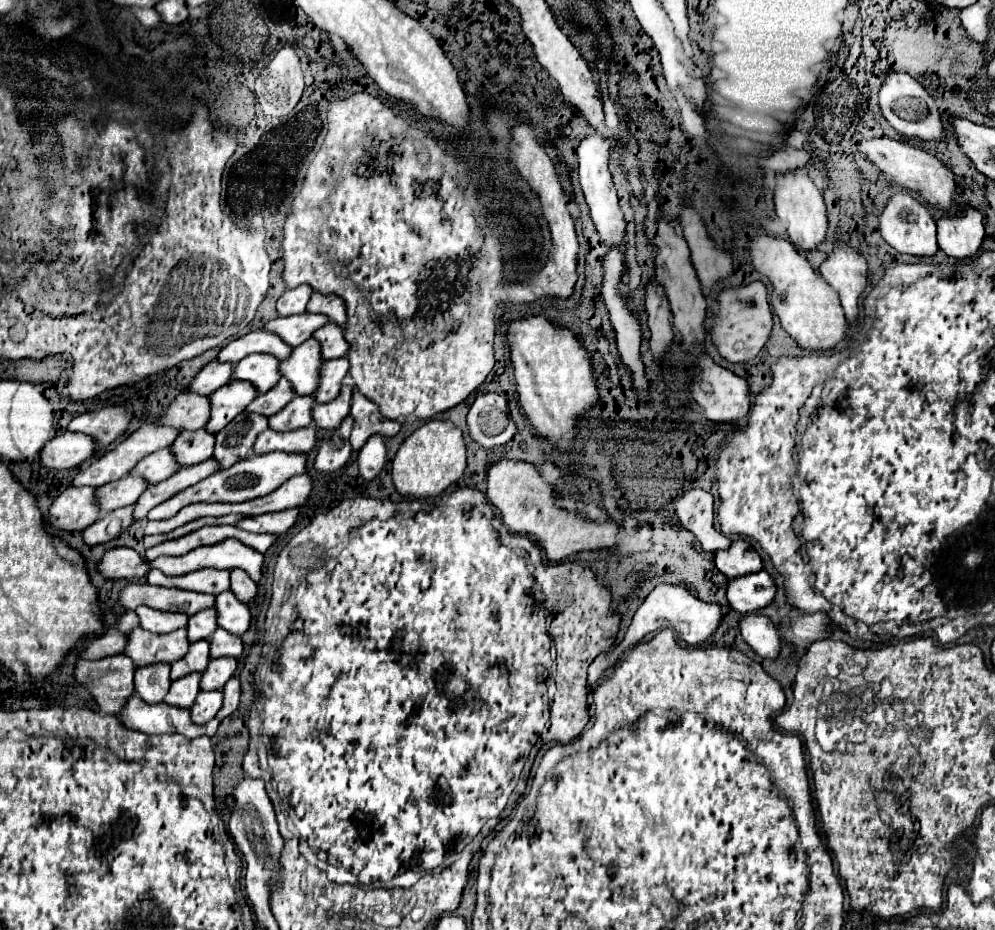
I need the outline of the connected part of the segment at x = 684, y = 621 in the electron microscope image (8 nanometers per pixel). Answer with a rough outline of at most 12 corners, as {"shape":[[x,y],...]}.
{"shape":[[660,584],[636,610],[624,640],[588,668],[592,686],[628,648],[672,628],[688,644],[712,638],[720,604]]}

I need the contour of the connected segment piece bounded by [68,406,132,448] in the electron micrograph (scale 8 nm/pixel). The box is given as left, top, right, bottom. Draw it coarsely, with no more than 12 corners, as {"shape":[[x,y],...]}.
{"shape":[[106,406],[80,414],[68,430],[90,434],[104,448],[122,436],[132,412]]}

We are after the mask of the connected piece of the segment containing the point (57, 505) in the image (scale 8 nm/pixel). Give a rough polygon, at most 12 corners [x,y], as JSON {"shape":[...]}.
{"shape":[[66,488],[50,506],[50,524],[68,532],[102,514],[98,488]]}

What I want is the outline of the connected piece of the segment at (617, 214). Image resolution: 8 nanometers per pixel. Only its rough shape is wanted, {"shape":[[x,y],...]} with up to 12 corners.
{"shape":[[612,142],[578,146],[580,184],[604,244],[626,244],[608,168]]}

